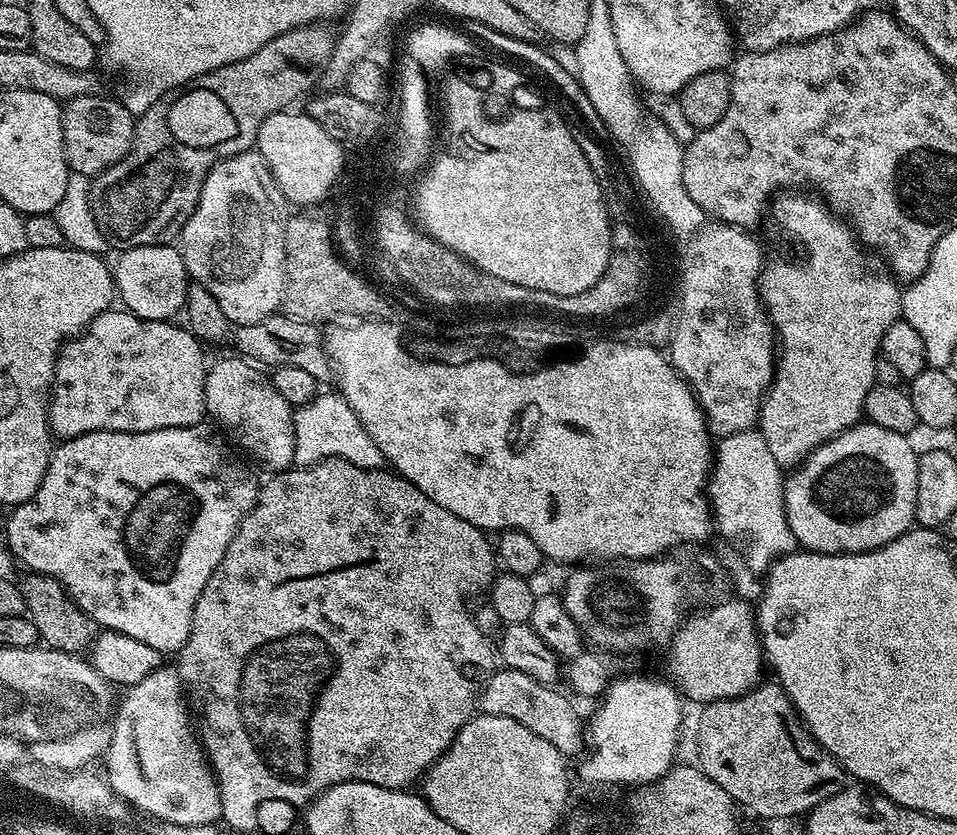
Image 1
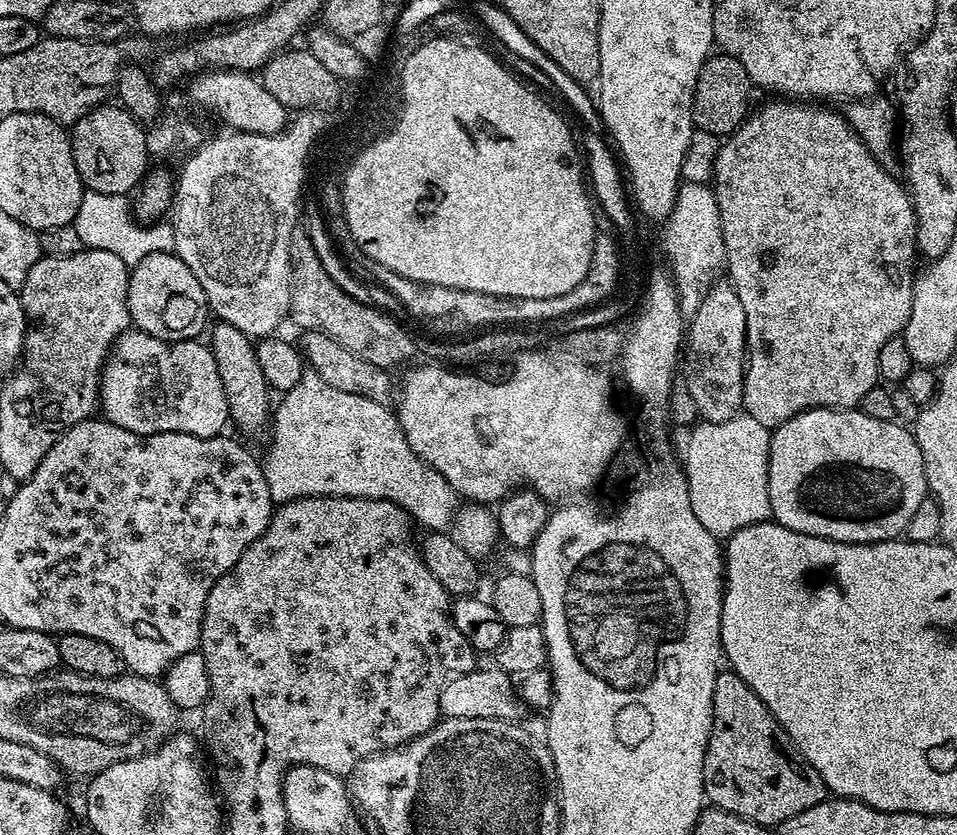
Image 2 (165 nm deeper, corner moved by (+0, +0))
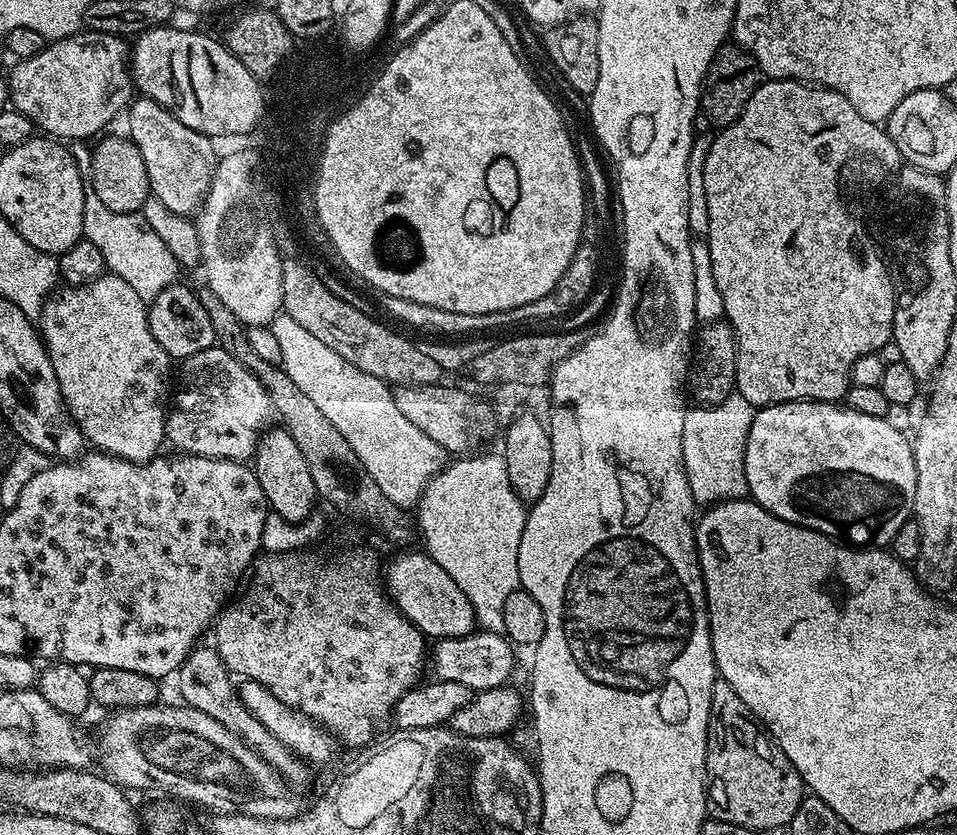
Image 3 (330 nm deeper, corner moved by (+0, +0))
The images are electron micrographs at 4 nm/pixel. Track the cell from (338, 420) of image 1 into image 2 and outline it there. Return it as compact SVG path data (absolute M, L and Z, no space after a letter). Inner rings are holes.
M308 370L305 371L304 376L298 382L298 386L294 386L294 390L285 392L279 397L278 403L274 408L274 419L270 424L271 436L272 446L268 450L268 457L263 457L262 467L273 505L288 504L291 500L301 500L303 496L353 496L354 498L370 498L371 500L389 500L400 505L419 525L420 523L425 524L425 529L434 532L448 532L451 529L451 524L456 520L454 535L458 546L462 546L462 550L466 550L466 554L470 554L477 562L484 562L484 559L495 550L496 544L499 545L501 543L500 527L496 521L496 512L491 507L481 506L475 502L465 503L463 505L465 508L460 508L456 512L458 497L450 486L450 482L446 482L446 478L442 478L442 474L438 470L434 470L432 465L426 463L425 460L414 452L406 438L406 434L402 430L395 411L389 405L379 404L370 398L362 398L358 394L346 394L346 390L338 390L334 386L330 386L330 382L323 380L318 373Z

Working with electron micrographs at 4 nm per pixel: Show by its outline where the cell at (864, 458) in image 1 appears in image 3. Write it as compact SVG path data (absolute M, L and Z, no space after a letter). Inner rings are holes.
M795 400L785 404L763 405L757 411L756 417L753 418L750 434L746 438L744 465L746 466L748 496L757 504L762 505L767 512L791 524L821 532L824 536L839 538L849 546L891 545L894 534L898 534L898 530L914 516L912 507L914 506L914 486L916 485L916 463L912 453L912 440L905 433L894 430L894 426L890 426L890 422L886 422L884 418L870 418L870 414L858 414L858 410L841 406L836 402Z

